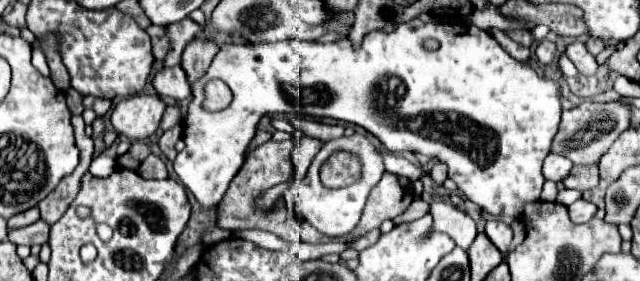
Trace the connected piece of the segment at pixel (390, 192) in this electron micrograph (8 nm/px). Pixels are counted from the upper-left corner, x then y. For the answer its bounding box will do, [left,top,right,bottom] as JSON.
[334,173,414,243]

